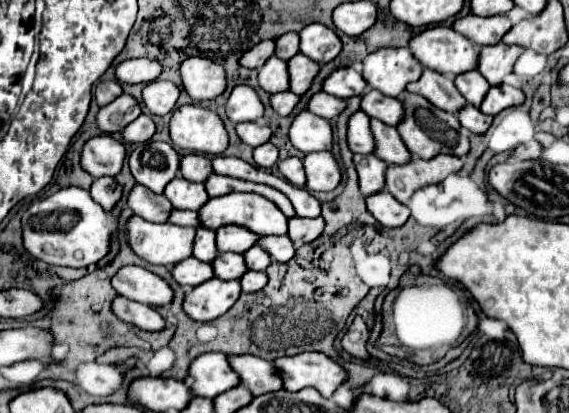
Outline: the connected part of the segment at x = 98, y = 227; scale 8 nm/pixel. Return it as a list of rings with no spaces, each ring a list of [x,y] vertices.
[[[66,187],[46,199],[36,199],[22,213],[24,249],[38,261],[64,267],[88,267],[98,263],[110,247],[110,227],[106,211],[86,189]]]

